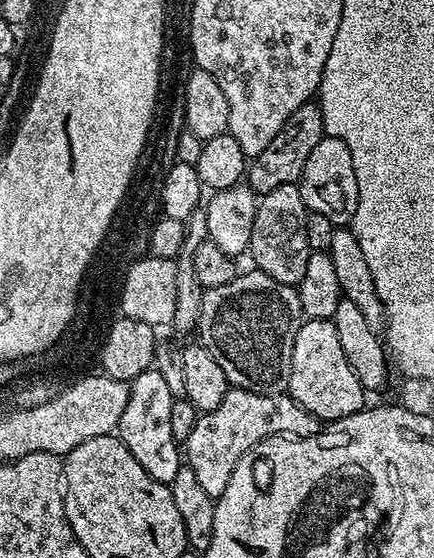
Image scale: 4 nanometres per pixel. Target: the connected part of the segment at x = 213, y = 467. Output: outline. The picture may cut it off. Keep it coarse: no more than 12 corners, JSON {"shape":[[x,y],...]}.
{"shape":[[228,389],[200,413],[185,464],[219,498],[237,460],[321,429],[282,394]]}

